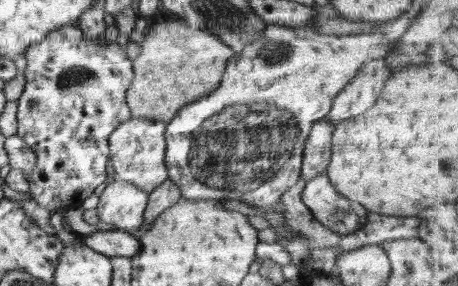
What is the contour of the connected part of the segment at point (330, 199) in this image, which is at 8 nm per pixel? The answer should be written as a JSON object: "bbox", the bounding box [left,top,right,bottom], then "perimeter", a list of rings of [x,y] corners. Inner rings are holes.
{"bbox":[301,173,367,236],"perimeter":[[[324,173],[305,182],[301,193],[304,205],[316,221],[340,236],[362,229],[367,222],[366,209],[358,203],[352,205],[346,197],[338,195],[328,179]]]}

